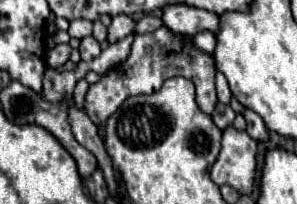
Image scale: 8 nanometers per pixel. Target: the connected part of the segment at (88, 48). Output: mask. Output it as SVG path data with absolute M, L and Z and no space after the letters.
M84 37L82 39L82 45L80 45L80 55L82 55L82 61L90 61L94 57L100 55L100 45L94 37Z

